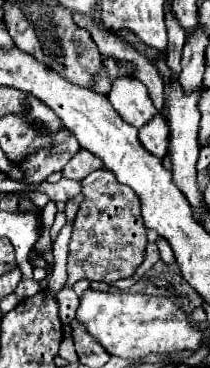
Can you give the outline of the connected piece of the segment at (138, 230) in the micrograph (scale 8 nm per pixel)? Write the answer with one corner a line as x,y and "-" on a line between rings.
107,168
89,174
81,182
81,186
85,200
81,202
81,210
77,212
69,242
69,278
63,290
57,294
59,317
63,325
70,324
75,319
79,307
80,299
73,291
75,282
99,280
111,284
119,278
129,278
143,262
147,248
147,228
141,222
139,198
129,186
119,184

